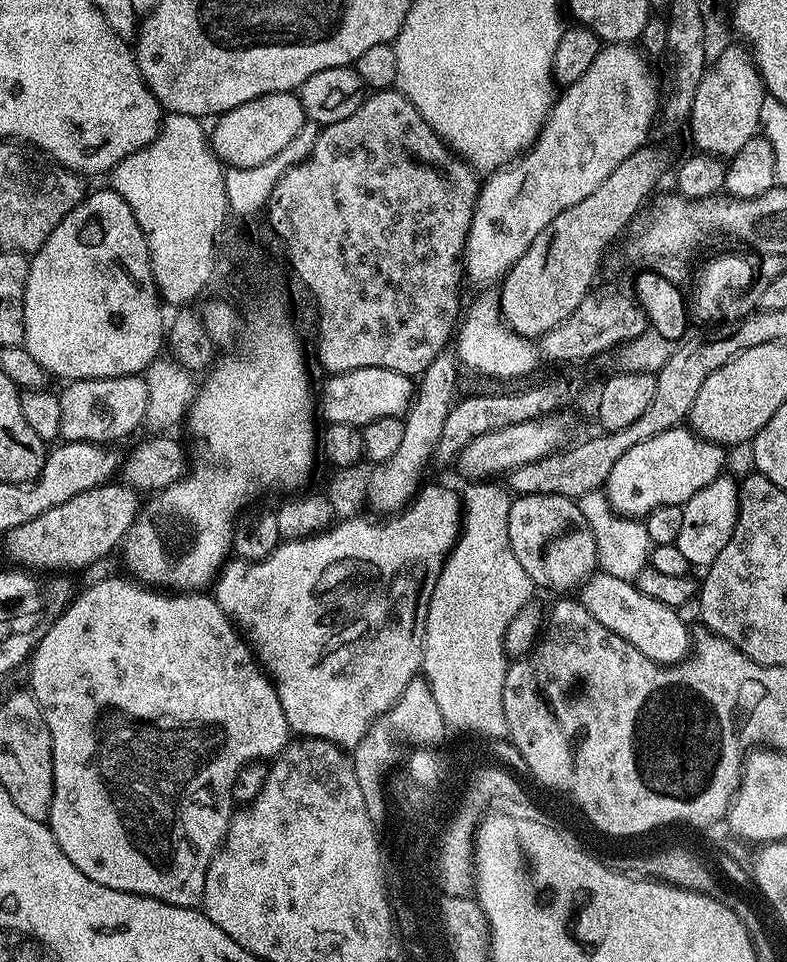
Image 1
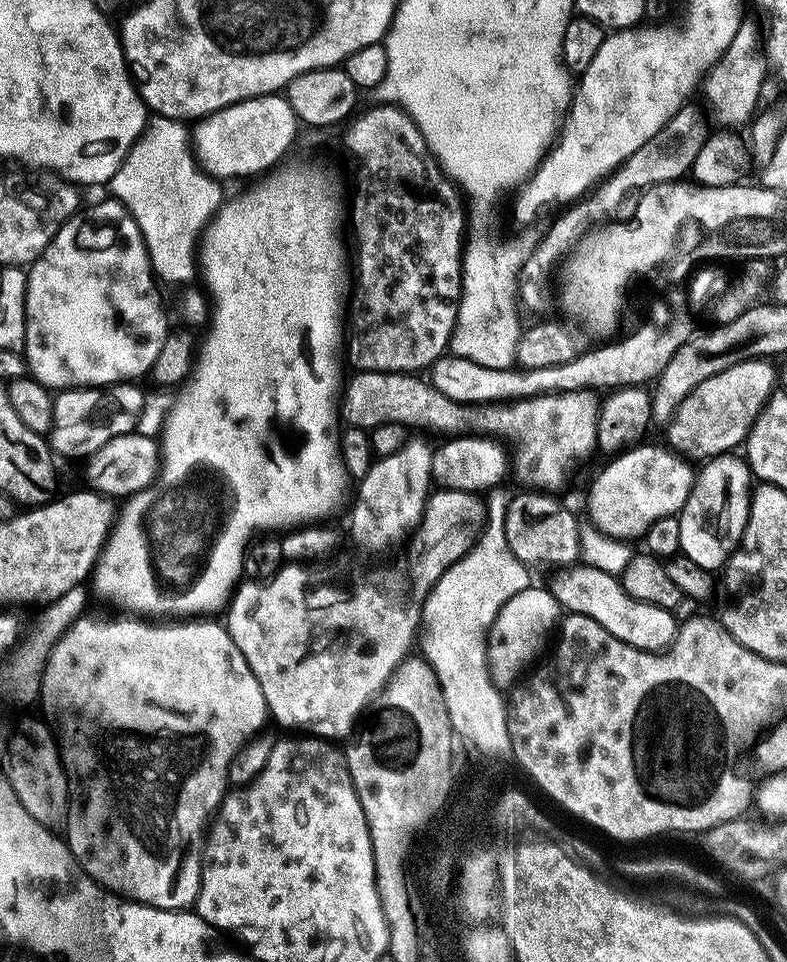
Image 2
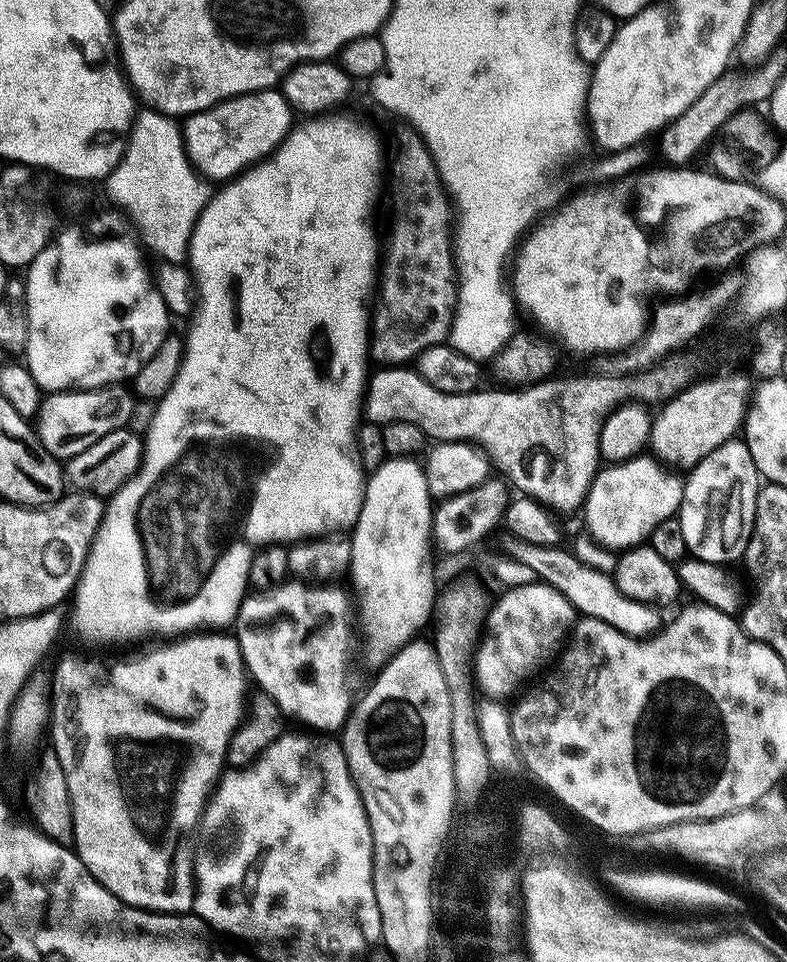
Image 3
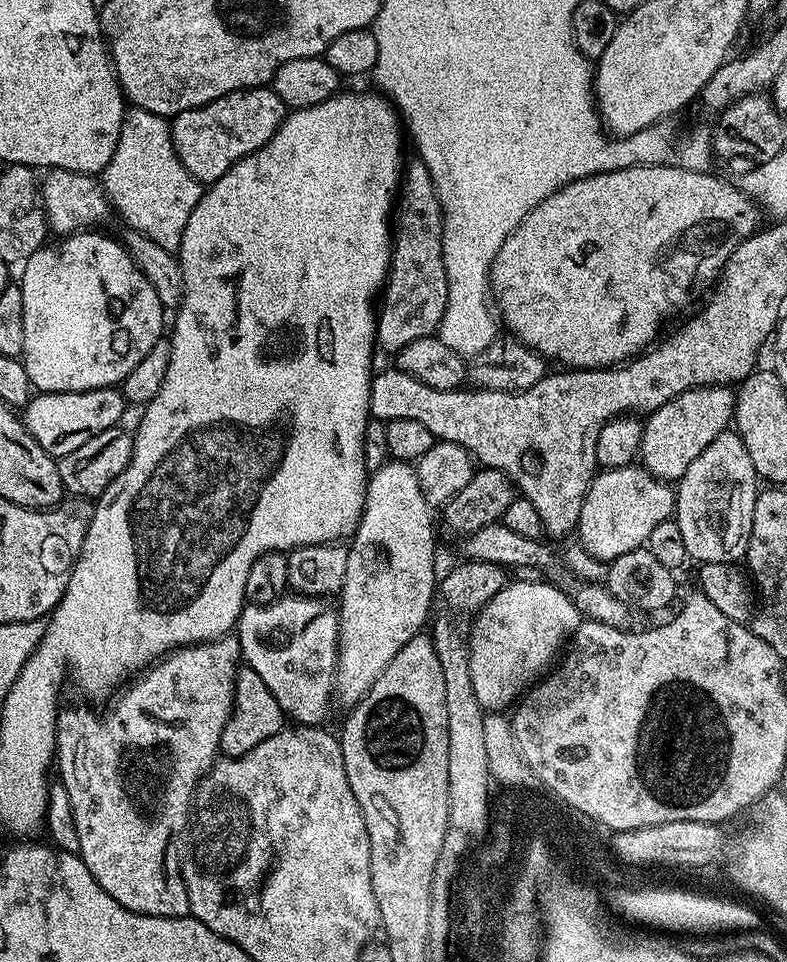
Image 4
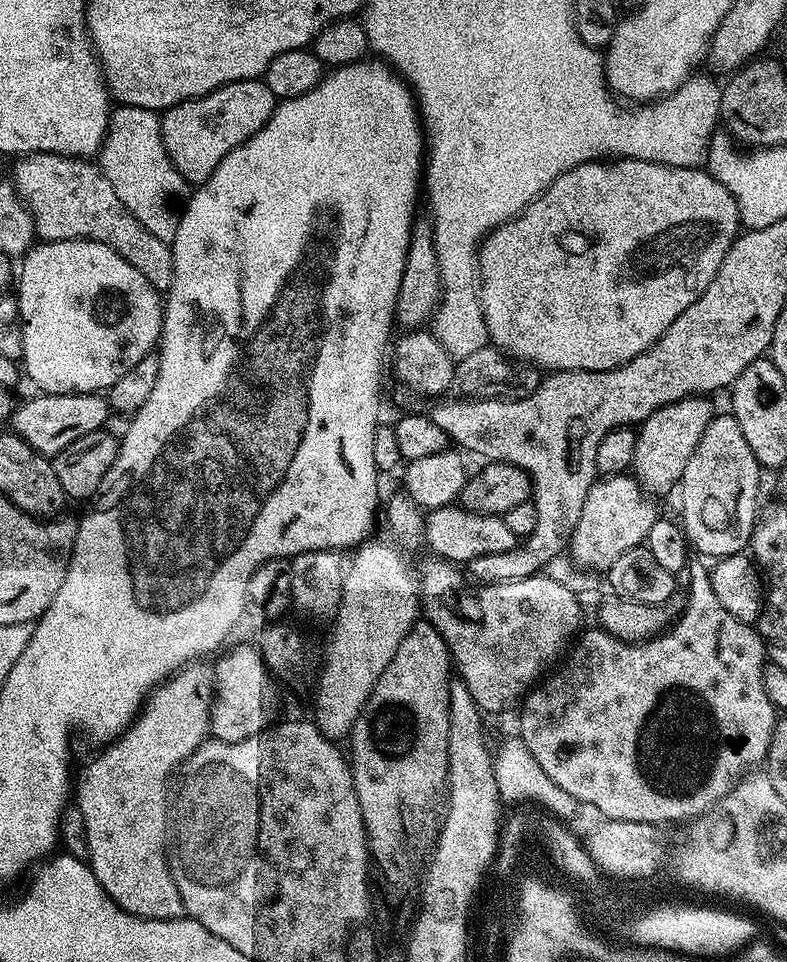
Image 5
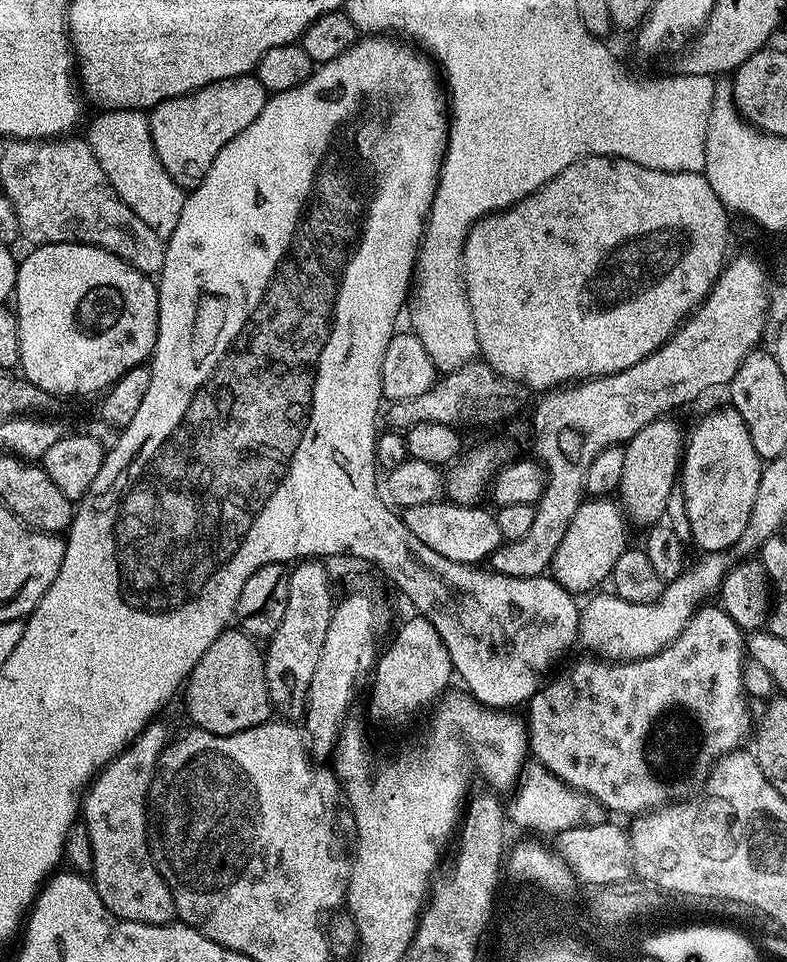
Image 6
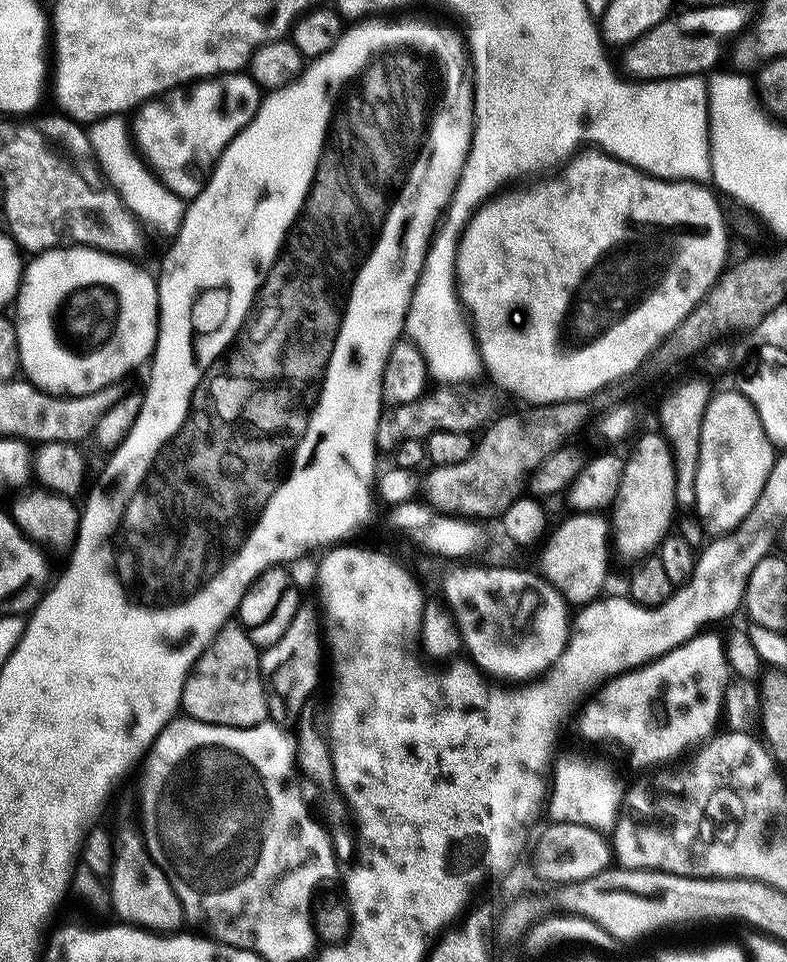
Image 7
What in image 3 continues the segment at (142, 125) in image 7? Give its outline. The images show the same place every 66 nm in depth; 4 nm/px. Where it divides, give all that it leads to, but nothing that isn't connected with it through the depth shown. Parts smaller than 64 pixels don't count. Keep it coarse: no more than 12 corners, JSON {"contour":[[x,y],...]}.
{"contour":[[283,91],[235,96],[183,121],[192,167],[224,182],[293,127]]}

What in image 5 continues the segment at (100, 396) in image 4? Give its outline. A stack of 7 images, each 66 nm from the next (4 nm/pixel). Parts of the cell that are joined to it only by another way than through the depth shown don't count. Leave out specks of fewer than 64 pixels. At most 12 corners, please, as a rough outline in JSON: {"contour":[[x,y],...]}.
{"contour":[[35,394],[17,403],[11,431],[55,458],[105,427],[103,395]]}

